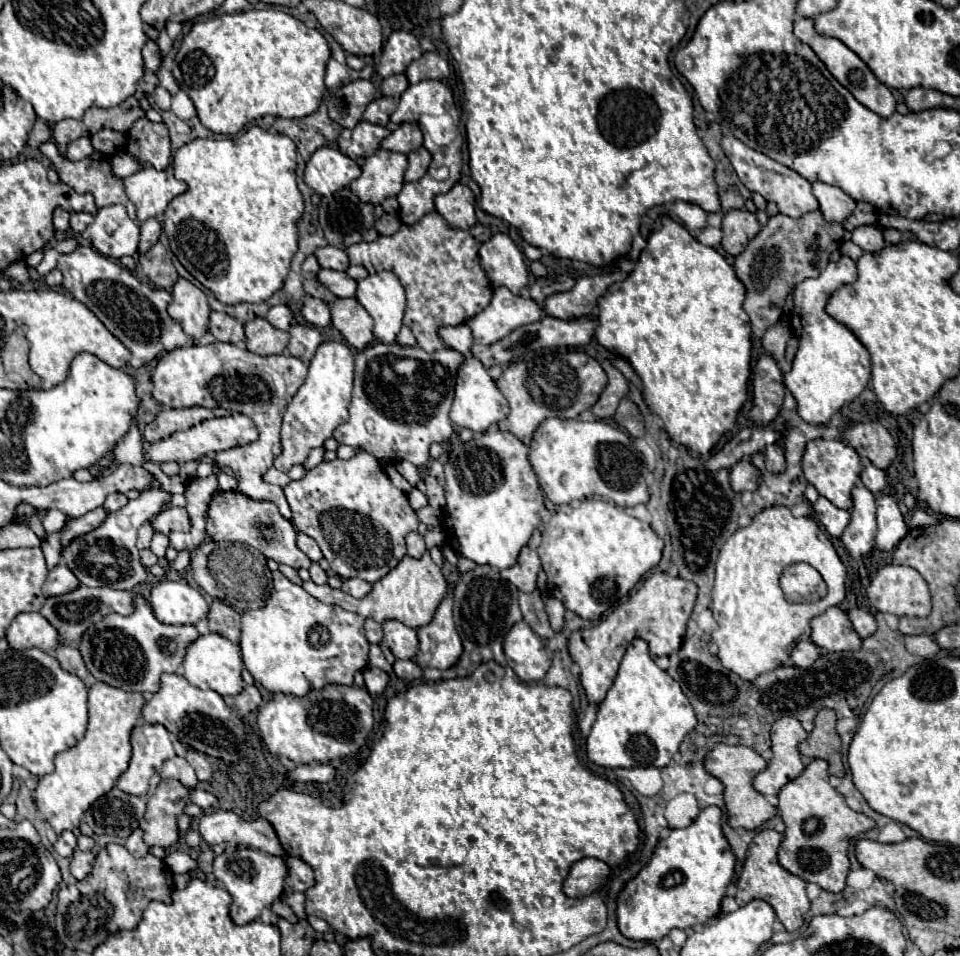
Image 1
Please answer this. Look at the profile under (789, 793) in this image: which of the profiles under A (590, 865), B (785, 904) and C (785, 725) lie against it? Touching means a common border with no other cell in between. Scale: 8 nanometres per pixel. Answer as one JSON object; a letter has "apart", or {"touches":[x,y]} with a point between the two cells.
{"A":"apart","B":{"touches":[786,868]},"C":{"touches":[792,779]}}

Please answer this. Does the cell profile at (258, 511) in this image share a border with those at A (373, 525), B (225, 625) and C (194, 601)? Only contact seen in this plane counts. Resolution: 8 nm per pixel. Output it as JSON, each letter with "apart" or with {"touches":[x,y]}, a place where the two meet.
{"A":{"touches":[293,525]},"B":"apart","C":"apart"}

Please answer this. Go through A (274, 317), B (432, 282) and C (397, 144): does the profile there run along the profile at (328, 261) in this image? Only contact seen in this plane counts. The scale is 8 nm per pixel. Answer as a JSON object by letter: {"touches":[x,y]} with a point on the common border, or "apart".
{"A":"apart","B":{"touches":[348,256]},"C":"apart"}

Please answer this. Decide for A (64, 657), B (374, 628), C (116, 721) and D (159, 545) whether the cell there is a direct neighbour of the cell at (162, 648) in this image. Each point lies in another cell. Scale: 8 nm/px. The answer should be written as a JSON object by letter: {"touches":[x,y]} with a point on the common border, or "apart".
{"A":{"touches":[83,661]},"B":"apart","C":{"touches":[120,688]},"D":"apart"}

